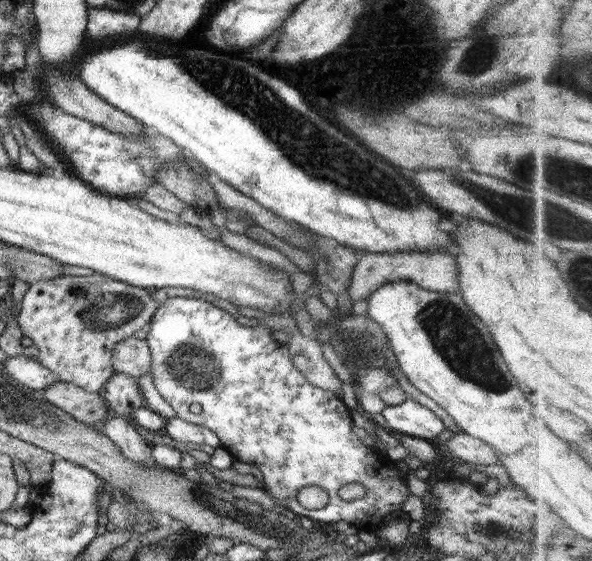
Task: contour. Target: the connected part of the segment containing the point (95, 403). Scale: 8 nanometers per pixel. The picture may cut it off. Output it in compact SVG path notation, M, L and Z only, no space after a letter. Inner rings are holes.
M59 380L44 389L44 396L51 405L89 425L111 415L111 410L99 393L89 393L72 383Z

